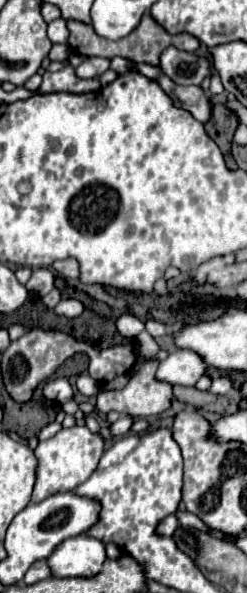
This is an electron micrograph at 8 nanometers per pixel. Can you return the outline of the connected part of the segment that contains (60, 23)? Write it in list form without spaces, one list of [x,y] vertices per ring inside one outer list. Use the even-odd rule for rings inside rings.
[[[65,19],[51,21],[51,23],[49,23],[49,29],[47,29],[47,35],[49,35],[49,39],[51,39],[53,43],[67,43],[69,31],[67,31]]]

